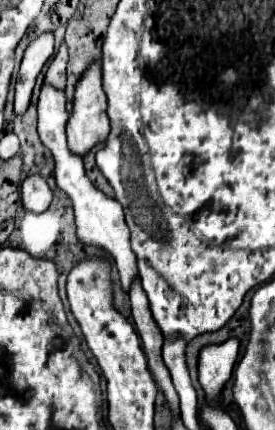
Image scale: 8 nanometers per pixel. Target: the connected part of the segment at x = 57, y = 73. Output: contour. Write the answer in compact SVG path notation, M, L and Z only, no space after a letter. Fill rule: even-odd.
M62 44L46 70L44 84L54 84L56 88L64 88L66 86L66 62L68 62L68 50L66 50L66 44Z

